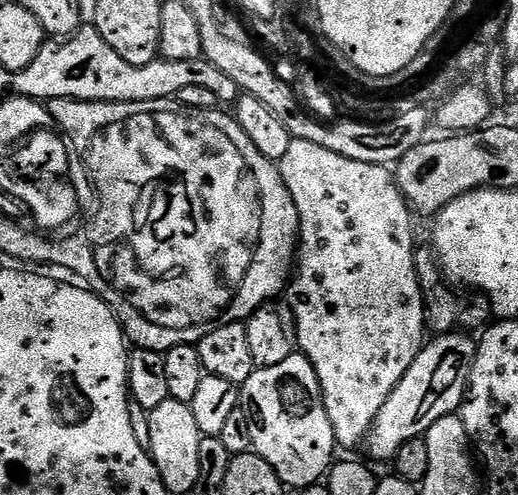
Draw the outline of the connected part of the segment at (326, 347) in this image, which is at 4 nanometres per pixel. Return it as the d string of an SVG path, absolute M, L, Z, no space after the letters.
M294 138L288 144L288 152L284 152L281 162L277 163L277 168L282 174L284 184L288 188L288 192L292 196L292 200L296 204L296 212L298 213L298 240L296 243L296 265L292 271L292 277L284 291L285 305L290 307L294 323L296 324L296 332L298 333L296 339L297 349L304 357L312 364L312 368L316 368L316 376L320 380L320 388L324 396L324 404L328 408L328 420L332 420L332 432L334 433L334 441L339 447L342 446L346 450L350 450L353 446L361 447L366 441L366 437L370 435L370 430L374 427L376 416L380 416L380 408L384 408L384 404L388 400L388 396L396 388L396 384L400 384L400 380L404 376L404 372L408 372L408 368L412 368L412 360L416 360L416 356L421 352L424 343L428 338L428 302L424 297L424 290L422 294L422 286L418 283L418 270L414 267L414 222L410 219L412 215L411 207L408 205L405 198L403 198L400 188L398 187L398 179L392 173L390 166L377 166L376 164L364 164L360 160L348 160L344 156L340 156L336 152L328 152L328 148L320 148L320 144L312 144L308 140L300 140Z

